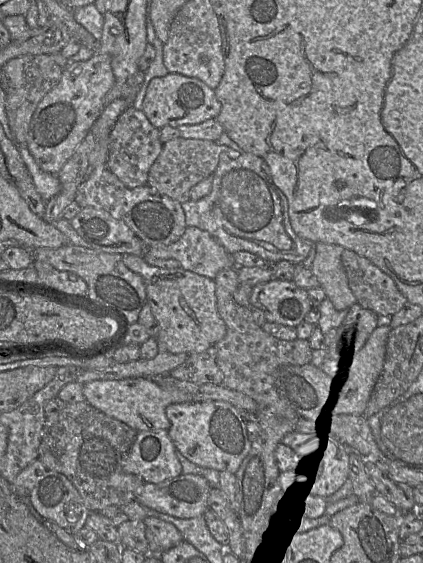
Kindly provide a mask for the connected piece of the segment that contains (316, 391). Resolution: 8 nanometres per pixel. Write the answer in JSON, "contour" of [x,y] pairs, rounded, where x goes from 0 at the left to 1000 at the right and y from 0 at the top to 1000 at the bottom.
{"contour":[[[740,645],[669,648],[655,655],[652,689],[707,739],[738,753],[783,750],[778,670]]]}

